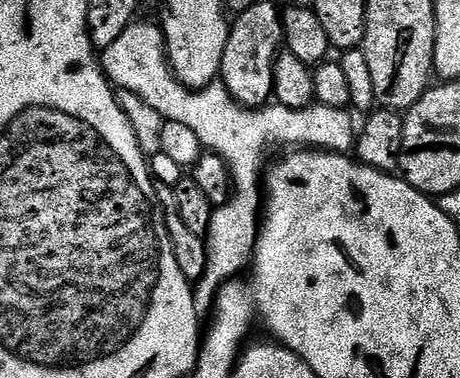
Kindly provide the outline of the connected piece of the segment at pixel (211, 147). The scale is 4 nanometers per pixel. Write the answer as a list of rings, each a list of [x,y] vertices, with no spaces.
[[[134,21],[123,32],[123,36],[111,44],[111,48],[100,51],[99,61],[106,78],[117,90],[135,92],[135,96],[147,100],[147,104],[151,104],[151,108],[155,108],[155,112],[159,112],[166,122],[184,124],[186,128],[191,128],[191,132],[199,136],[202,147],[208,153],[223,156],[233,181],[233,194],[225,205],[214,209],[209,233],[204,235],[207,268],[195,283],[193,299],[198,315],[205,316],[214,309],[218,290],[226,282],[234,281],[250,269],[253,253],[257,250],[257,235],[261,229],[263,171],[267,166],[265,157],[269,150],[276,146],[289,146],[285,148],[327,150],[348,155],[355,146],[353,118],[348,109],[327,108],[316,104],[298,110],[276,104],[256,108],[241,106],[229,95],[229,89],[220,80],[201,90],[188,90],[169,67],[169,55],[165,53],[165,34],[160,25],[153,23],[152,26],[149,22],[141,21]]]

